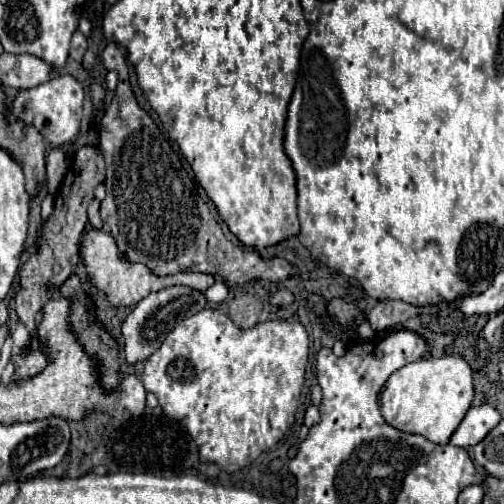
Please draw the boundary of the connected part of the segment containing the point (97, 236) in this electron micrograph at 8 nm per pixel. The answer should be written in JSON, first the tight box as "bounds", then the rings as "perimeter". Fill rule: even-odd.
{"bounds":[80,229,214,307],"perimeter":[[[90,229],[84,239],[82,239],[82,247],[80,247],[80,257],[86,265],[86,271],[88,271],[88,277],[92,279],[92,283],[96,287],[100,287],[110,303],[114,307],[128,307],[128,305],[134,305],[138,303],[140,299],[144,299],[148,293],[152,291],[160,291],[164,287],[170,287],[170,285],[188,285],[188,287],[194,287],[198,291],[206,291],[208,287],[214,285],[214,277],[208,275],[208,273],[194,273],[194,271],[178,271],[174,275],[154,275],[144,263],[130,263],[120,251],[118,251],[118,245],[114,243],[114,237],[110,235],[110,231],[106,229]]]}

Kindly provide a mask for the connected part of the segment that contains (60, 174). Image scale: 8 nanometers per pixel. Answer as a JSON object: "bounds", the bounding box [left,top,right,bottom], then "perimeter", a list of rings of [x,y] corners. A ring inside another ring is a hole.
{"bounds":[46,149,66,185],"perimeter":[[[52,149],[46,157],[46,173],[50,185],[60,185],[66,173],[66,157],[60,149]]]}

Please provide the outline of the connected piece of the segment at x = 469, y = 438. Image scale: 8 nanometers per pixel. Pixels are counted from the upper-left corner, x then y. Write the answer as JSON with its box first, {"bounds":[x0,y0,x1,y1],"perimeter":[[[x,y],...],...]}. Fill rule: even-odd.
{"bounds":[450,405,500,447],"perimeter":[[[480,405],[480,407],[470,407],[458,429],[450,437],[450,445],[454,447],[474,447],[478,445],[498,423],[500,423],[500,413],[490,407],[490,405]]]}

